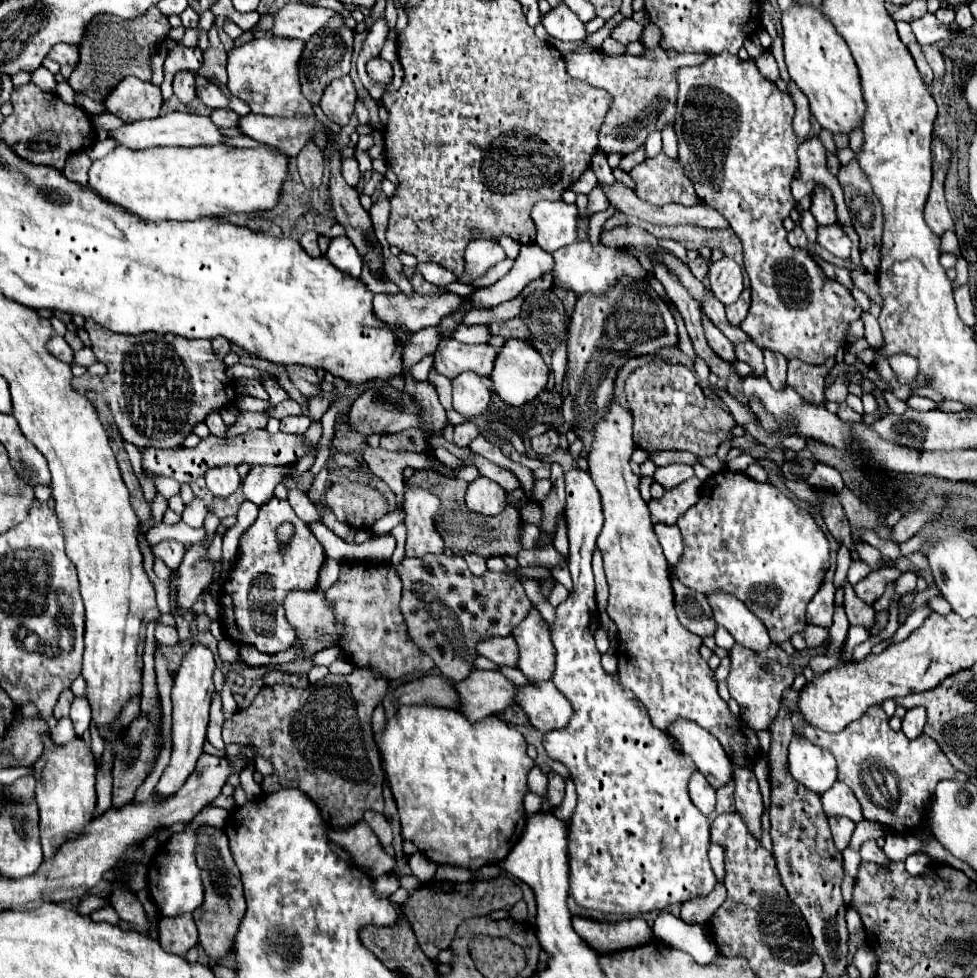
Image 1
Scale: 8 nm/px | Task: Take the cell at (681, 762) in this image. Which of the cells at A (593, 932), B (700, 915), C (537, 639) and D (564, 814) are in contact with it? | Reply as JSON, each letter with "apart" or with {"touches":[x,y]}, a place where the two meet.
{"A":{"touches":[637,915]},"B":{"touches":[700,895]},"C":{"touches":[554,649]},"D":{"touches":[577,799]}}

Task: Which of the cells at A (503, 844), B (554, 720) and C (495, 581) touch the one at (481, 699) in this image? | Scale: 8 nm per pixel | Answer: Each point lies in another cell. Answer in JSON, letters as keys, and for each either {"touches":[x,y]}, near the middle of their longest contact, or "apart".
{"A":{"touches":[472,720]},"B":{"touches":[516,694]},"C":{"touches":[465,678]}}

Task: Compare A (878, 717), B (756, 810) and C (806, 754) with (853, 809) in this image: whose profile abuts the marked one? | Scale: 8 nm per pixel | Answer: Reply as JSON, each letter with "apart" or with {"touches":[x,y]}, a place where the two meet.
{"A":{"touches":[854,795]},"B":"apart","C":{"touches":[828,788]}}

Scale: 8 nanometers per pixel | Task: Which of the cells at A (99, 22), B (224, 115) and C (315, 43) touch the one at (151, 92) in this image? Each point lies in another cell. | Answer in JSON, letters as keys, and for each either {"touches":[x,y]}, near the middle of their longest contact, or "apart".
{"A":{"touches":[122,79]},"B":"apart","C":"apart"}

